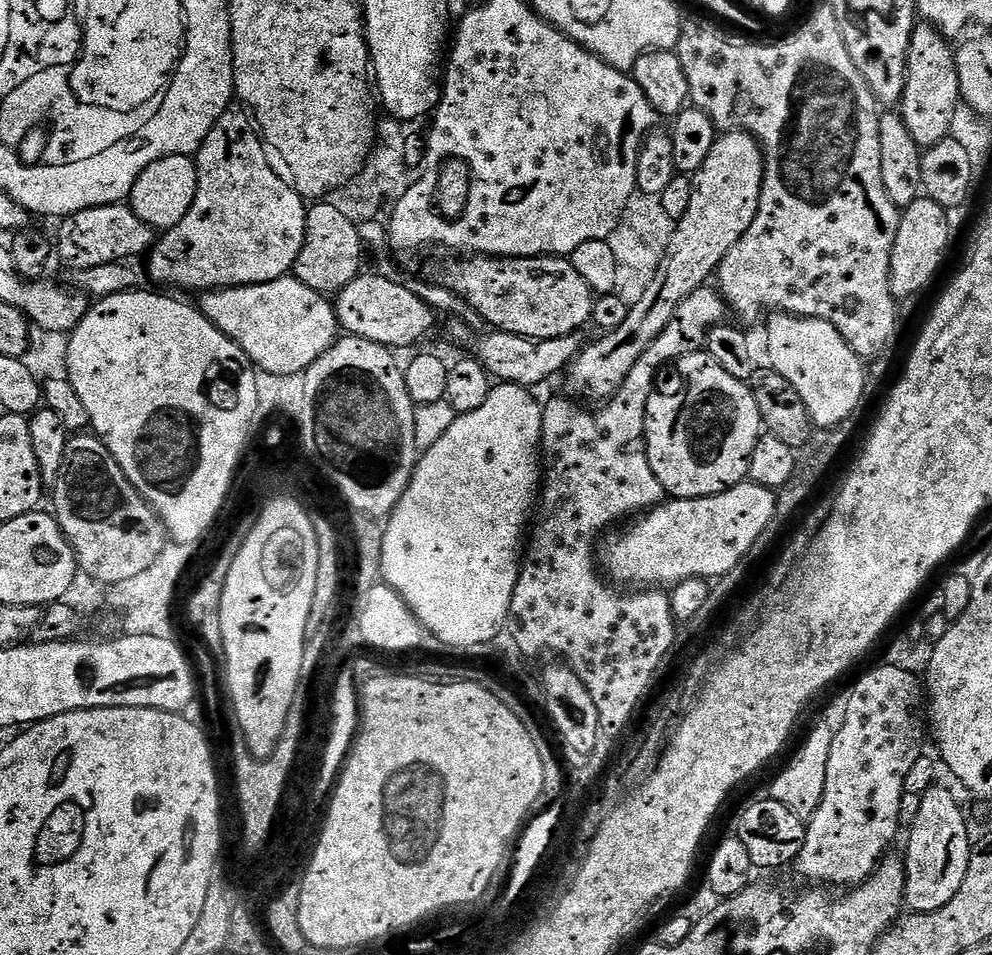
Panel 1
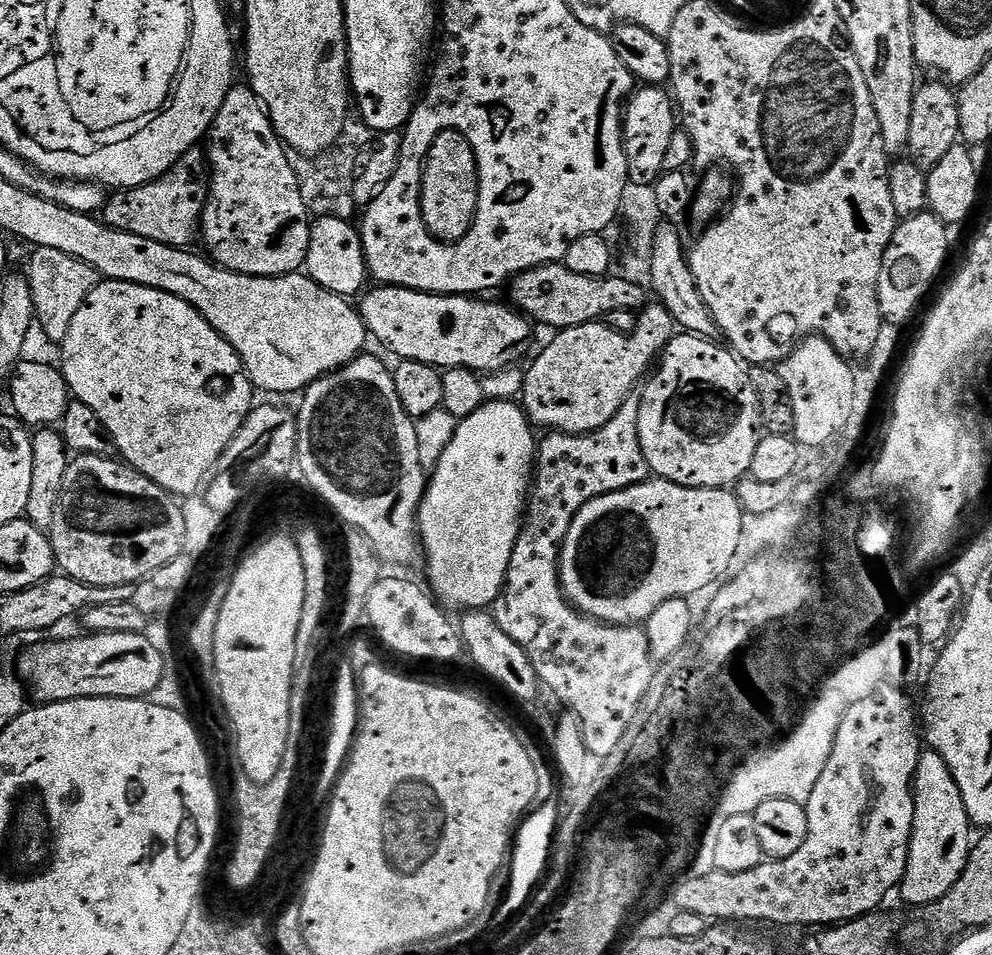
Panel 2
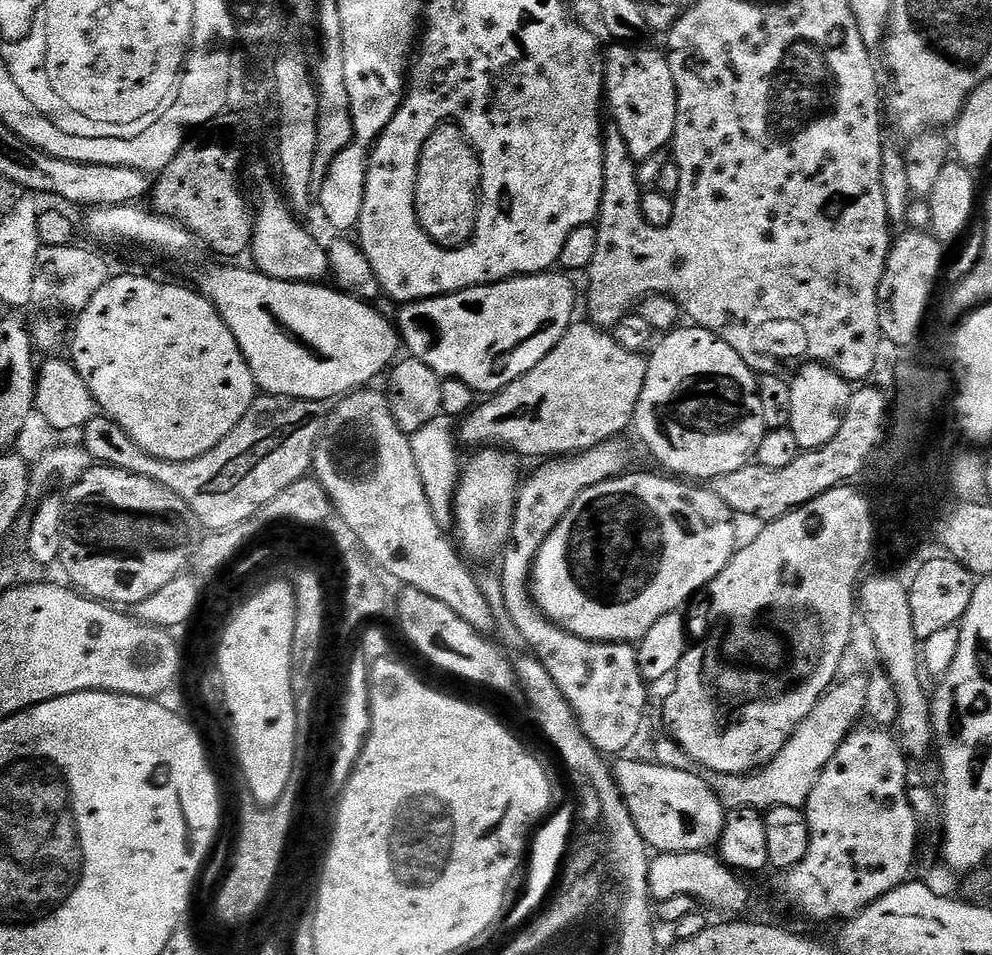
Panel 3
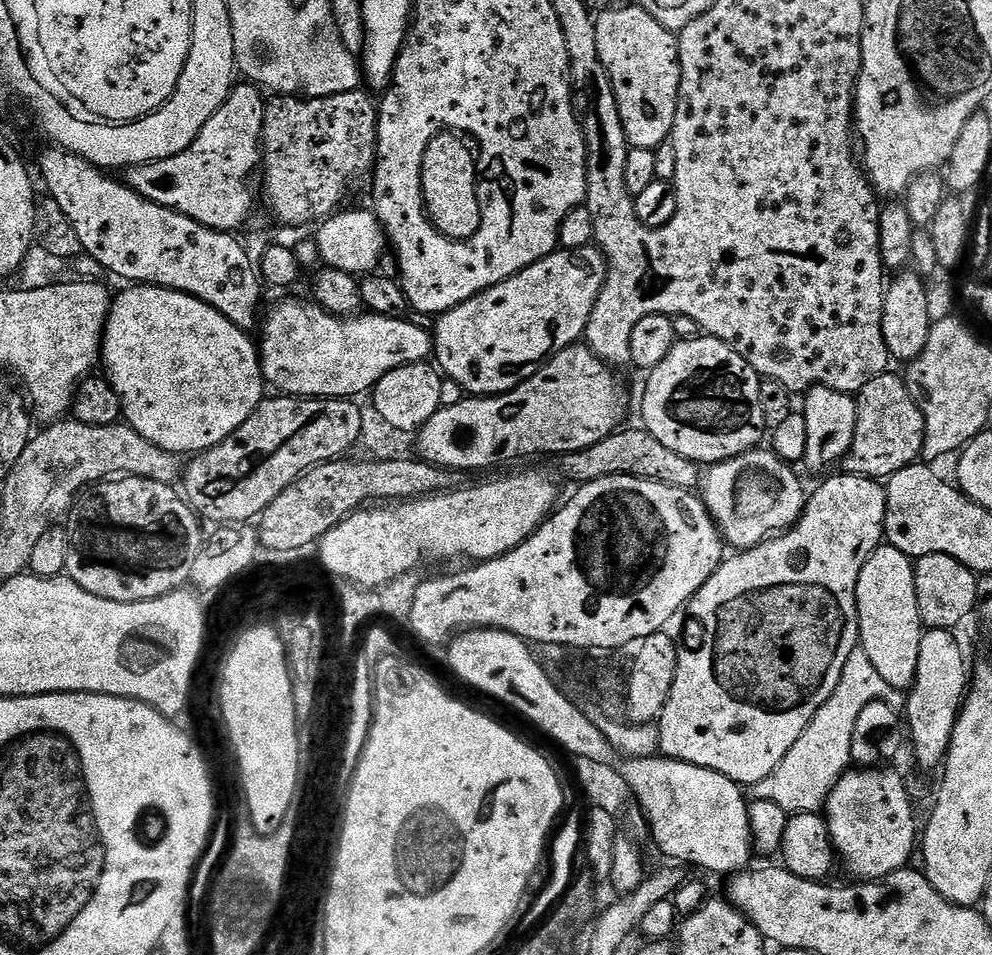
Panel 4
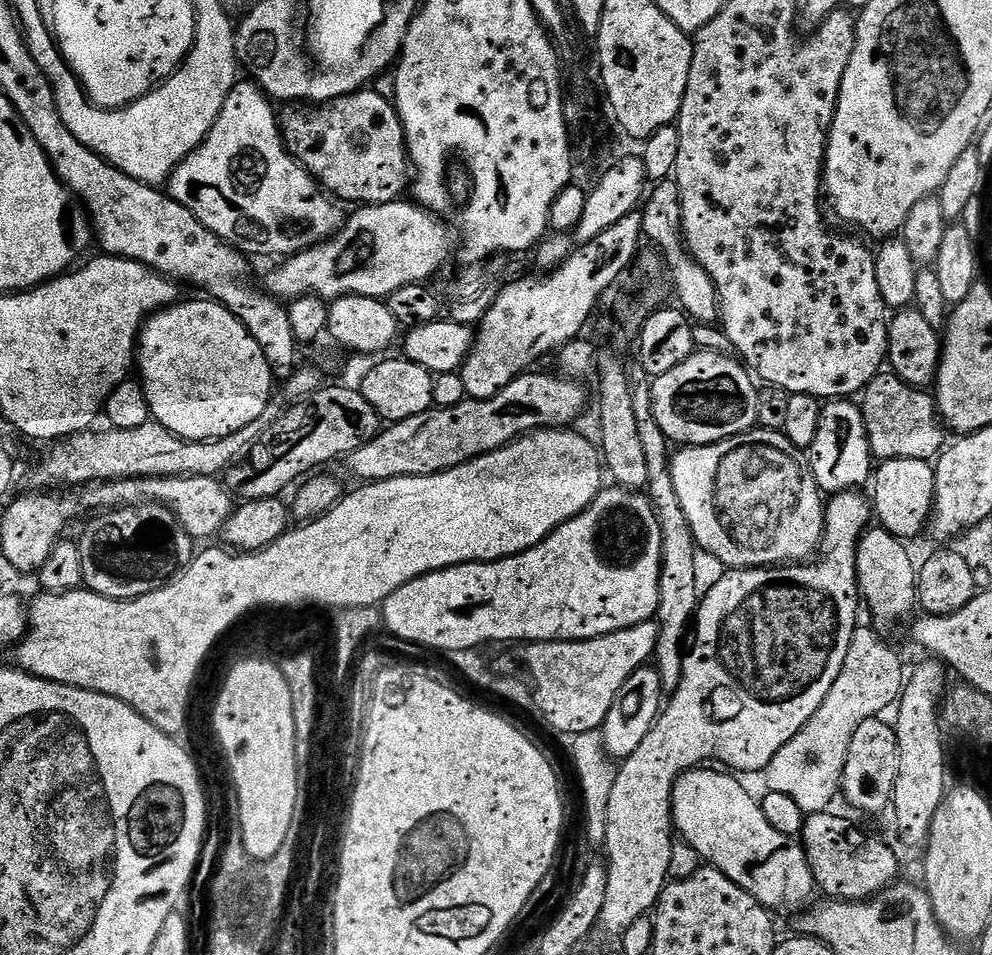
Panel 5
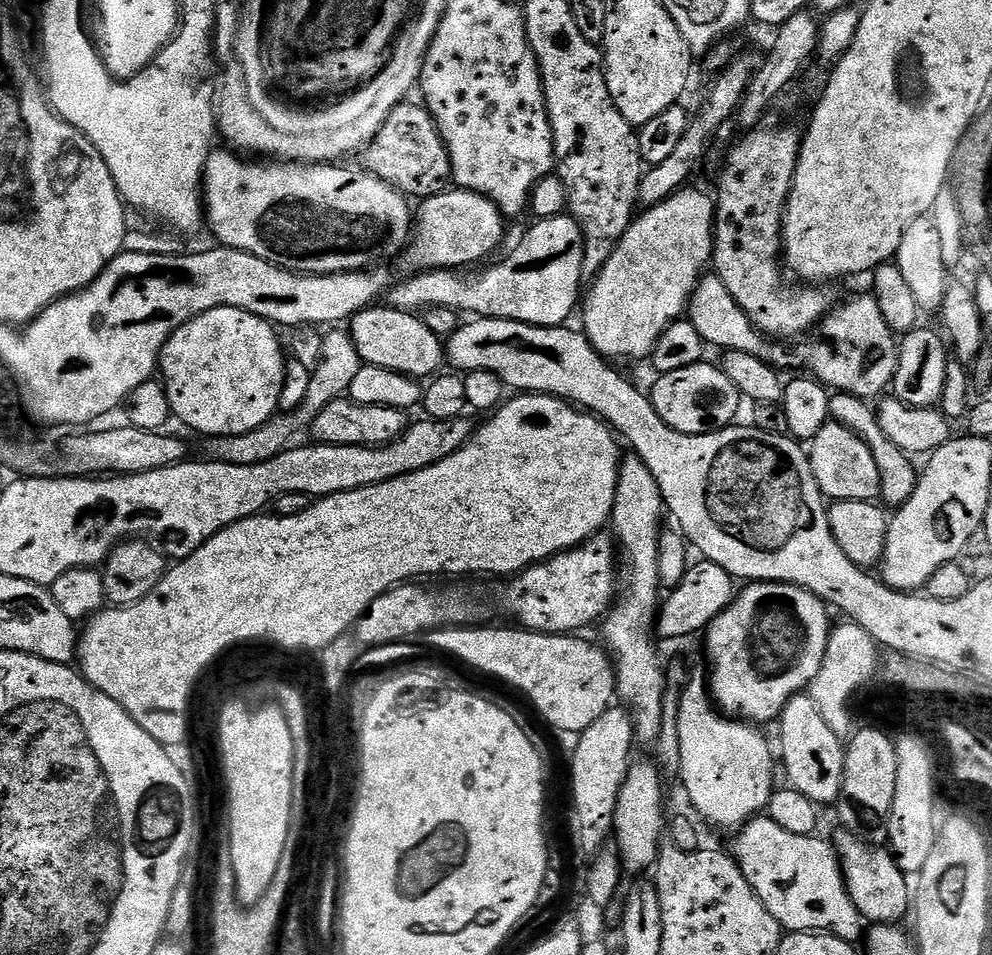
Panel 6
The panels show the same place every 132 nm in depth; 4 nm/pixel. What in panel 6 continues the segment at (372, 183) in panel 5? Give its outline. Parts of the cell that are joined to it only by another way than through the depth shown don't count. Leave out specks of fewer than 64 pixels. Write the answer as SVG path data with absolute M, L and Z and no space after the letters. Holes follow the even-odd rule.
M412 103L399 104L390 112L382 130L378 130L376 137L363 149L362 167L409 198L427 198L445 191L453 183L452 163L448 145L434 118L423 103Z

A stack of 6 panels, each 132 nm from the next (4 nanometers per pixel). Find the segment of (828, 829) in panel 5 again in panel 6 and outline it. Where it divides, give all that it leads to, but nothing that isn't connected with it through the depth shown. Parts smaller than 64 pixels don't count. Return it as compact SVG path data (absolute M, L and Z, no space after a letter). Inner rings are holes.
M840 832L836 836L836 840L834 839L834 847L836 850L836 856L840 859L840 869L844 872L844 885L846 886L846 890L850 894L850 898L854 902L854 906L858 906L858 910L860 911L861 916L864 917L865 921L869 925L875 926L878 924L894 924L899 925L901 923L900 919L903 918L904 915L909 915L910 909L913 907L914 904L914 896L913 893L910 891L910 884L908 888L908 880L909 877L900 869L898 866L898 862L896 861L896 857L892 855L891 851L887 847L884 846L873 846L869 841L861 838L859 835L856 836L852 832Z

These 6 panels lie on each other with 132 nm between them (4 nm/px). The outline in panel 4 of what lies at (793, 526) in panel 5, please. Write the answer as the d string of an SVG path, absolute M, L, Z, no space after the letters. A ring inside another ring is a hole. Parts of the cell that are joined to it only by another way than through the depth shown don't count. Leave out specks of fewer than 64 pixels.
M757 446L748 452L738 454L729 460L723 460L711 465L702 476L702 499L712 515L721 536L733 549L743 550L753 548L769 539L773 534L779 534L795 524L796 519L804 512L806 491L796 477L797 469L783 460L777 452L764 446Z

